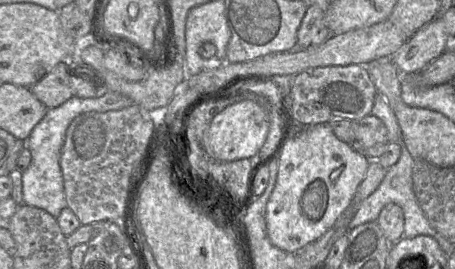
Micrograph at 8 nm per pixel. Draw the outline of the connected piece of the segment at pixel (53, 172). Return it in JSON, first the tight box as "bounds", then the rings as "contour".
{"bounds":[22,91,133,218],"contour":[[[108,91],[105,95],[97,98],[79,98],[74,96],[59,107],[48,108],[44,118],[34,127],[30,136],[24,140],[25,147],[29,148],[32,155],[29,167],[22,173],[24,204],[43,209],[53,217],[58,218],[61,211],[68,207],[60,166],[60,156],[69,125],[83,113],[116,111],[133,104],[133,101],[127,96],[118,92]]]}

